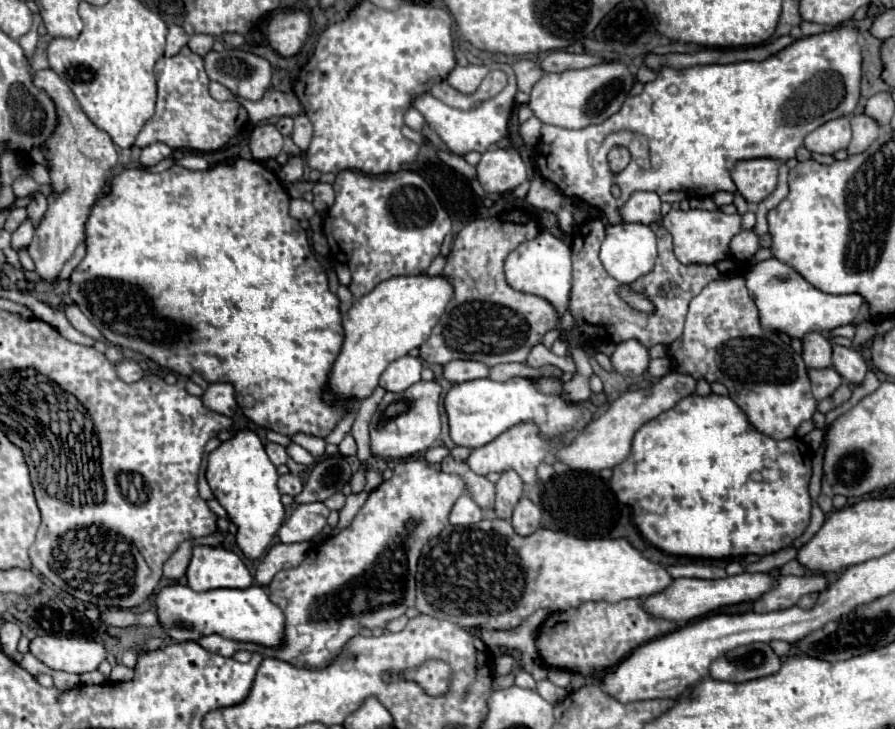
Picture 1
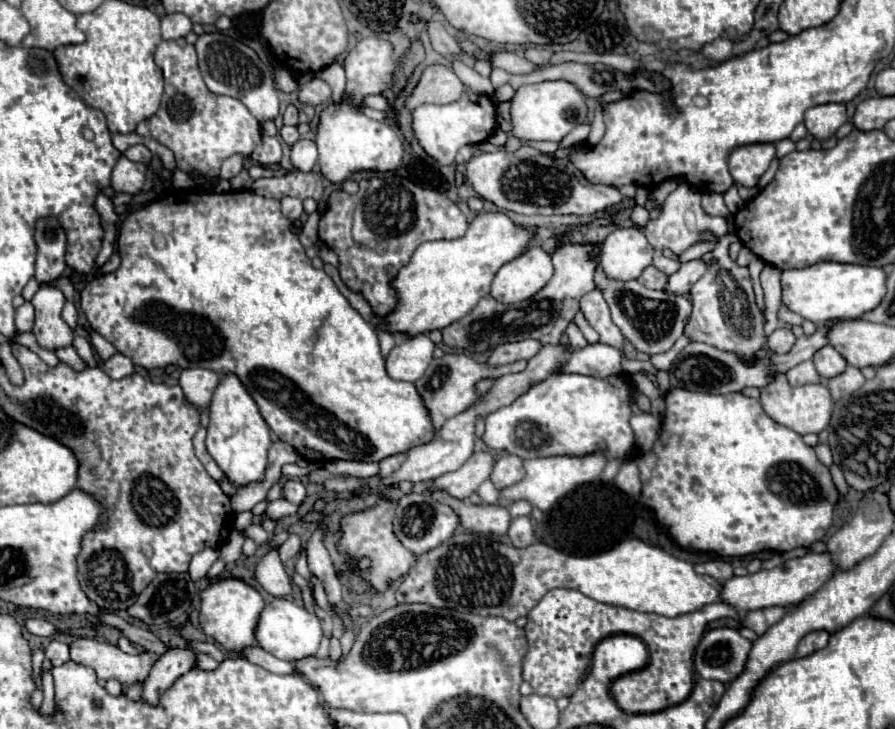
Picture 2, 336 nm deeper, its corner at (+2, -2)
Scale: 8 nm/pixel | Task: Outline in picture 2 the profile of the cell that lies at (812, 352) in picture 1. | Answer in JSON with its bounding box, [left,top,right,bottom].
[767,328,795,354]

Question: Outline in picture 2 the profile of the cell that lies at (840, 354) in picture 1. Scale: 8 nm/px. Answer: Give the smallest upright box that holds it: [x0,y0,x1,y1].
[813,346,847,380]

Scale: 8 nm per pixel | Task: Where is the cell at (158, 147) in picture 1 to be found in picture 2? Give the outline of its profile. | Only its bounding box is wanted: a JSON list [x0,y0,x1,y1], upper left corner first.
[123,144,153,164]

